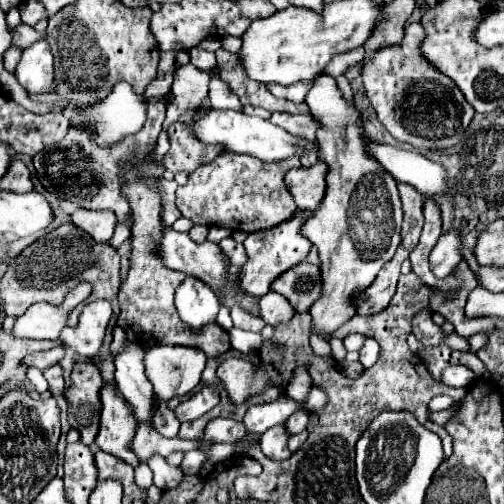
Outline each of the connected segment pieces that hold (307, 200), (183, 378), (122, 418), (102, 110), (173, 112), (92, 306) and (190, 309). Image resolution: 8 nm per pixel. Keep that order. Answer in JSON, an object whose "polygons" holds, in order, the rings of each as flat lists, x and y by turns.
{"polygons":[[[318,160,310,168,292,168,286,176,286,188,294,196,298,210,312,210,320,206,320,200,324,198,326,192,326,174,328,174,328,164]],[[154,346,154,348,144,352,146,376,148,376,148,380,152,380,154,394,158,398,154,426,162,436,170,436,170,438,176,436,178,434,178,426,180,426,180,422,174,418,174,414,166,406,166,402,170,398,174,398,174,396,184,396,184,394,192,392,200,382,200,374,204,370,204,364,206,364,206,354,200,352,200,348,190,348,190,346]],[[104,382,100,388,100,402,100,432,96,436,98,448,136,466,140,460,128,450,136,432,136,420,132,420,132,412,118,394,114,382]],[[120,82,104,100,92,104,88,112,70,112,70,120,82,120,84,124,96,122,96,140,100,144,114,144,142,128,146,120,144,96]],[[192,64,178,66,174,72,174,82,172,82,172,92,170,92,172,98,168,102,164,128,168,128,172,122,176,122,186,112,200,108,204,104,204,100,208,98,210,80,218,78,218,76,220,76,218,66,212,72,200,70]],[[104,300,90,302,84,306,78,326,70,328,66,326,60,334,60,340,68,346,72,346,78,354,92,358,100,352,104,342,104,328,108,328,108,322,112,318,112,306]],[[188,276,176,288,176,310,192,330,200,330,204,324,214,322,218,308,218,296,200,278]]]}

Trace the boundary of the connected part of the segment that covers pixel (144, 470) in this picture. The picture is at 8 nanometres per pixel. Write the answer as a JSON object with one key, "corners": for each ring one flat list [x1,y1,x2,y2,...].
{"corners":[[140,462,136,466,136,484,142,488,150,488,152,486,152,470,146,462]]}

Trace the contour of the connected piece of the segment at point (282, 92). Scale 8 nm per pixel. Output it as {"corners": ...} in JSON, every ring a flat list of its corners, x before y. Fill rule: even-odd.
{"corners":[[300,80,300,82,290,84,290,86,266,84,266,88,268,88,276,98,286,98,286,100,292,100,292,102,304,102,308,90,312,88,312,80]]}

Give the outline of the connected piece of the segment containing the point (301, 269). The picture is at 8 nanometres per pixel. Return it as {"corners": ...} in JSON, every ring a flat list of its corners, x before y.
{"corners":[[308,262,296,264,296,268,278,276,270,290,282,294,296,312,308,312,312,300,320,296,320,270]]}

